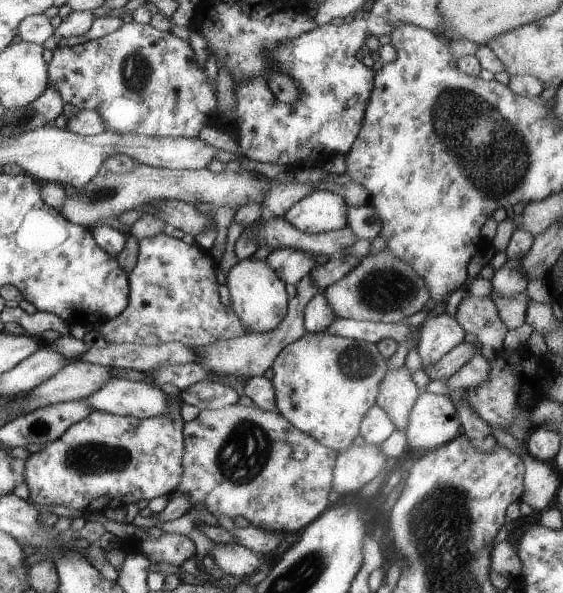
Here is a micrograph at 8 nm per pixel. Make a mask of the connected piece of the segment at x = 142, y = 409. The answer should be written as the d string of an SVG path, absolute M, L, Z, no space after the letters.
M112 378L85 398L93 410L138 419L151 418L169 410L169 395L143 381Z

